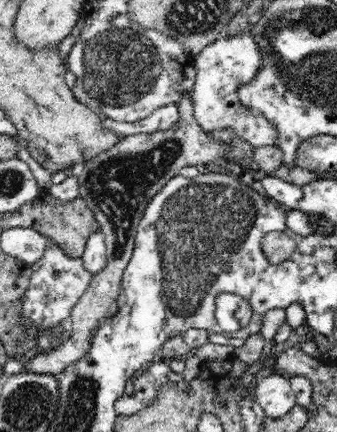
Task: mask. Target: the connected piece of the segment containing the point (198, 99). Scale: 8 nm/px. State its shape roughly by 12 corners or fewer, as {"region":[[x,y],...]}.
{"region":[[252,37],[217,38],[194,57],[192,115],[254,147],[276,129],[237,89],[262,67]]}

